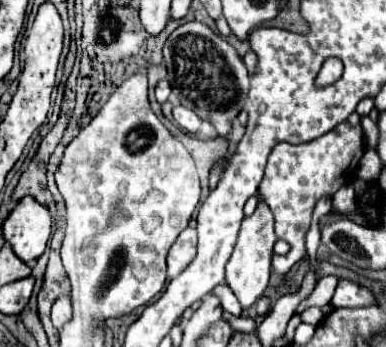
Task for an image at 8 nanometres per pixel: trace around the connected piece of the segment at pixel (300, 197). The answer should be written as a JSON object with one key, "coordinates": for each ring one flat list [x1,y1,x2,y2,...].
{"coordinates":[[348,122,338,124,332,132,316,138,316,142,292,146,276,144,268,156,266,172,258,188,258,196,274,214,276,236,286,240,292,250,286,255,273,254,272,268,276,274,286,274,306,252,304,238,310,228,310,218,316,202,324,194,334,194,340,186,350,184,356,178,358,160,364,154,364,134,362,128,352,128]]}

